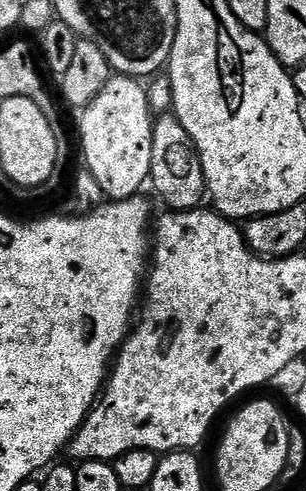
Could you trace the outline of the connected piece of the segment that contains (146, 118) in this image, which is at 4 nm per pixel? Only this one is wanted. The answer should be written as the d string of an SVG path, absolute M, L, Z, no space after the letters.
M114 76L102 91L81 111L78 138L82 141L85 169L98 182L107 199L133 198L151 177L155 115L146 95L146 86L137 78Z

